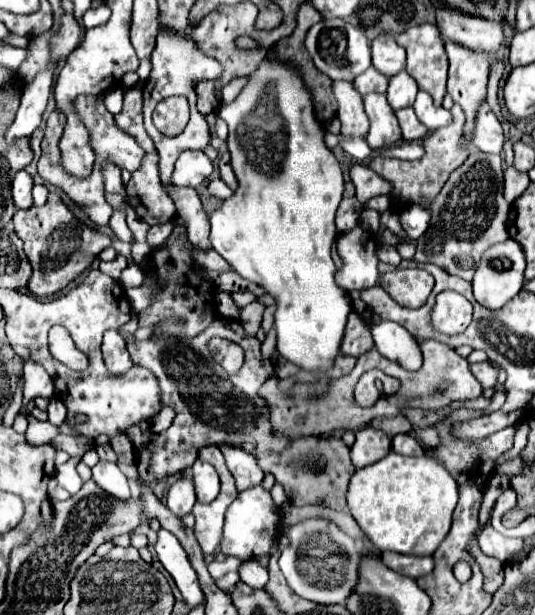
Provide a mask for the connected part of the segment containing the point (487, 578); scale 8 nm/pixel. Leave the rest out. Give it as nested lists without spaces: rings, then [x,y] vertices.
[[[477,539],[469,541],[469,553],[475,557],[475,561],[481,567],[485,591],[490,594],[495,593],[497,587],[503,583],[503,567],[501,567],[499,559],[491,559],[491,557],[483,555],[481,549],[479,549],[479,545],[477,545]]]

